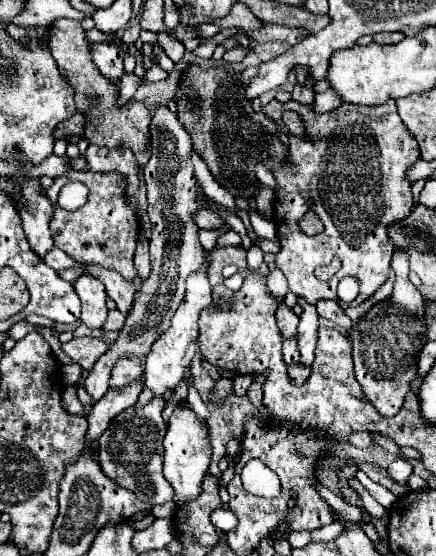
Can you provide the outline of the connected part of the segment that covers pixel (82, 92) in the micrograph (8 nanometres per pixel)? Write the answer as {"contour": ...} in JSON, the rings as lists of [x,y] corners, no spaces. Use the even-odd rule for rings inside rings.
{"contour":[[[71,19],[53,21],[49,33],[49,49],[59,63],[59,69],[75,89],[77,111],[85,119],[83,137],[99,147],[129,147],[133,153],[143,153],[149,145],[151,111],[141,101],[127,101],[125,105],[119,105],[119,89],[95,67],[91,59],[91,41],[87,39],[81,23]]]}

